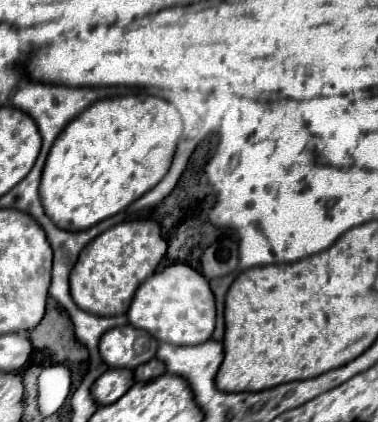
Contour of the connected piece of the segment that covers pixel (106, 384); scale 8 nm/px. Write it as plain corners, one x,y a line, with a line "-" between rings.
110,368
106,370
92,386
92,398
96,404
106,406
116,402
120,396
128,392
128,388
134,384
134,372
132,370
118,370

